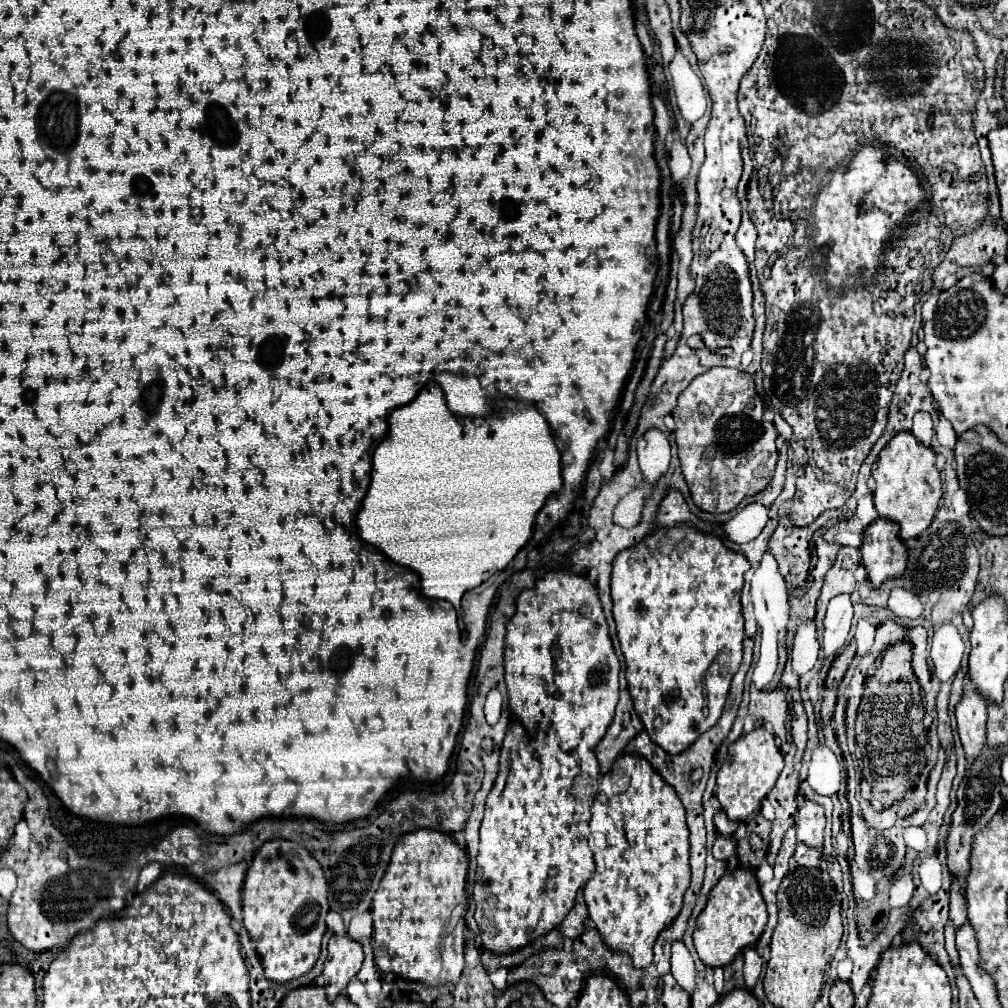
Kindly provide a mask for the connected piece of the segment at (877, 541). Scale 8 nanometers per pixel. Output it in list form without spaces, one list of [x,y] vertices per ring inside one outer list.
[[[878,517],[862,533],[862,565],[868,571],[868,579],[874,587],[880,587],[886,579],[900,577],[900,573],[904,573],[906,569],[908,549],[898,531],[900,527],[896,525],[896,521]]]

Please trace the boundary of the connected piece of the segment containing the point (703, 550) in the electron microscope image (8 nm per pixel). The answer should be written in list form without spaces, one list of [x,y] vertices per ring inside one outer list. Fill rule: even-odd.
[[[690,523],[658,529],[636,547],[622,549],[614,559],[610,585],[616,631],[626,659],[628,691],[650,739],[668,753],[682,753],[720,719],[730,681],[742,661],[744,619],[740,591],[748,569],[748,559],[742,553],[728,549],[718,535],[702,533]],[[656,715],[664,719],[662,729],[652,725]]]

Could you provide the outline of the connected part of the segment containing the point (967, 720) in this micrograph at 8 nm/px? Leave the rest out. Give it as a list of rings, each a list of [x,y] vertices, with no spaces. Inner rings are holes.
[[[972,683],[966,685],[966,695],[956,707],[958,735],[968,761],[976,761],[986,745],[986,701],[978,695]]]

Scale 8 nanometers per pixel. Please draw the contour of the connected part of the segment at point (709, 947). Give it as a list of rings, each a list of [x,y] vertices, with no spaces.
[[[736,869],[734,873],[726,873],[708,895],[708,903],[704,911],[696,919],[694,929],[694,947],[698,957],[708,967],[728,965],[744,947],[754,945],[764,927],[766,927],[766,903],[760,893],[760,885],[752,873],[752,869]]]

